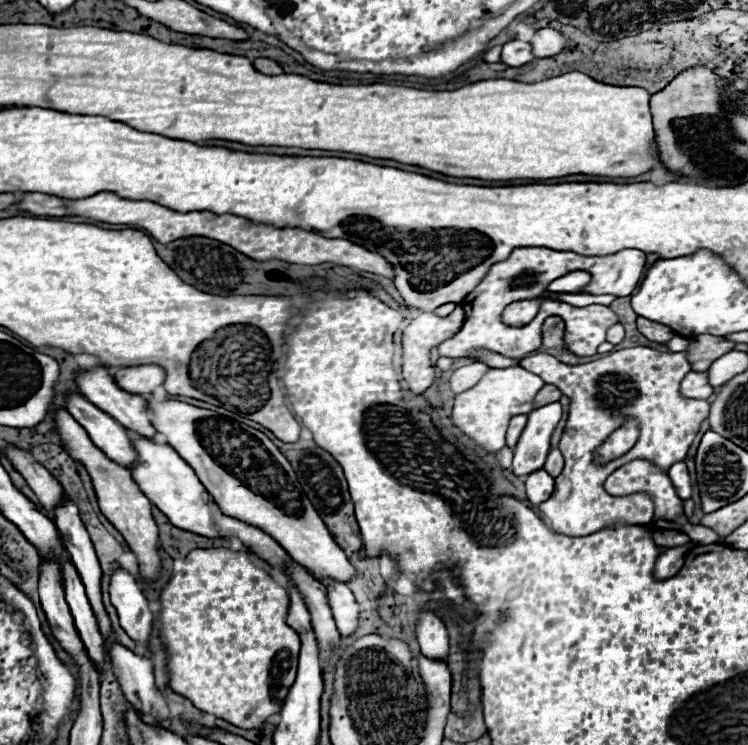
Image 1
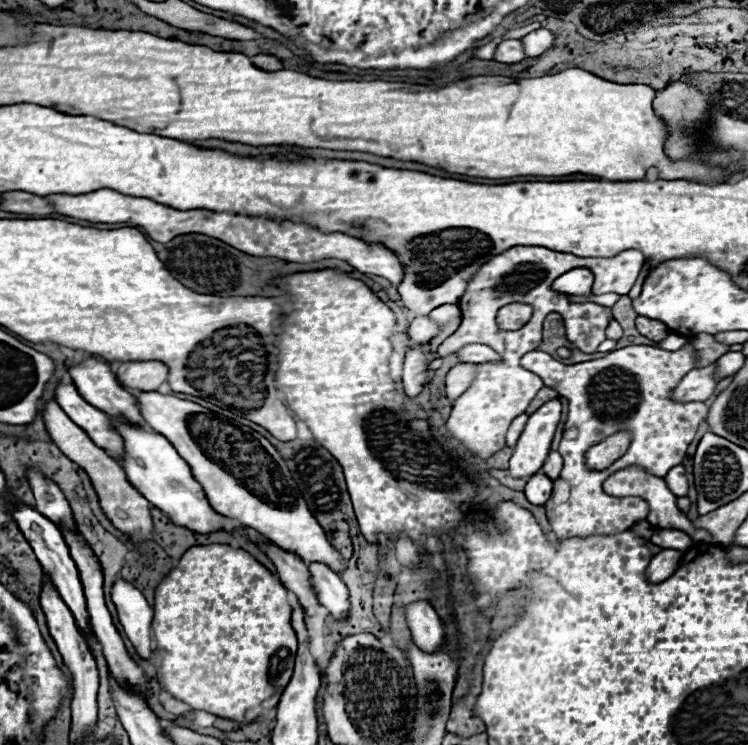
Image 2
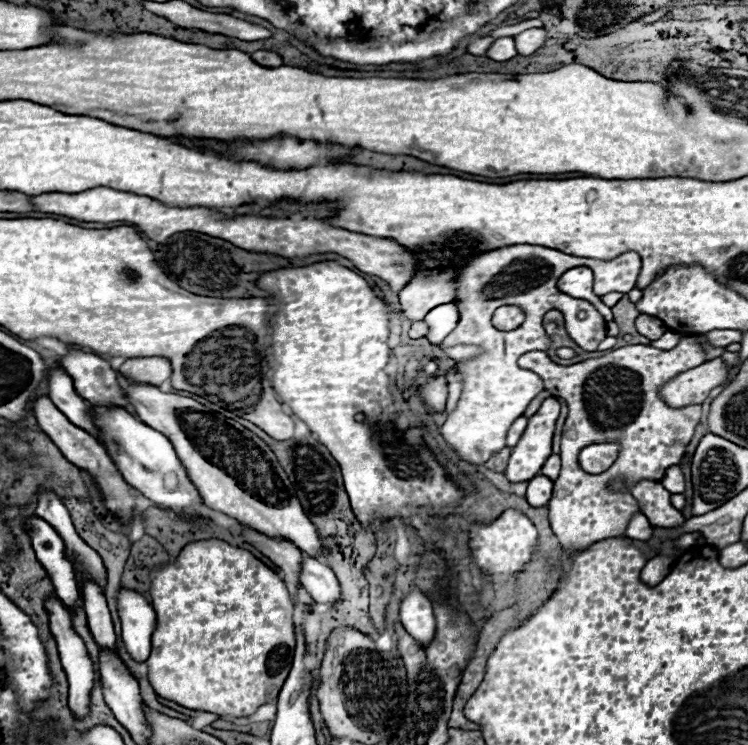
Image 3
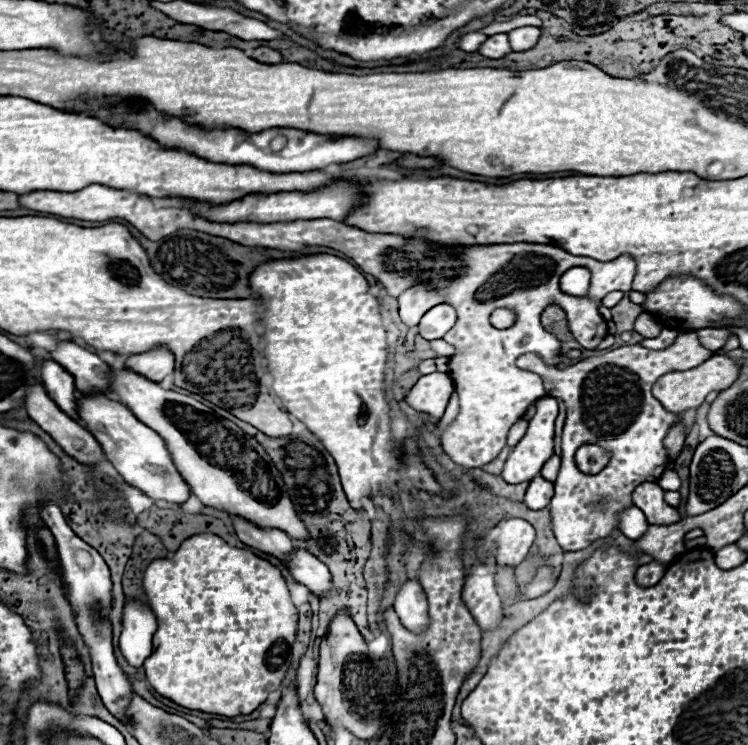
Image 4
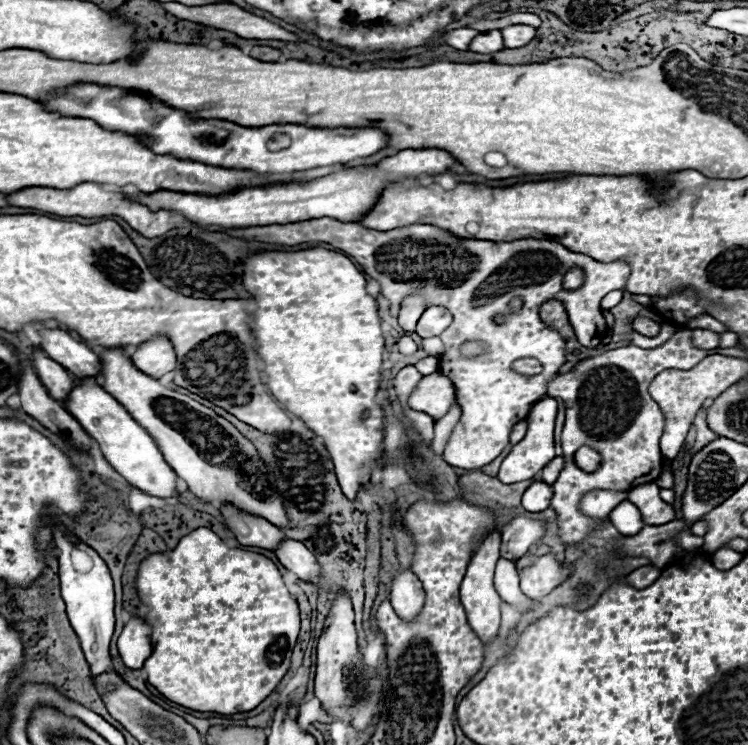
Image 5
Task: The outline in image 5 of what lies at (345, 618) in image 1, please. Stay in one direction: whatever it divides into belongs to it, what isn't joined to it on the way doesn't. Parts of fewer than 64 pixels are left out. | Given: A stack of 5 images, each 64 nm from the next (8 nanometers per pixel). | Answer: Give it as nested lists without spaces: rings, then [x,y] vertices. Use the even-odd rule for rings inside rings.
[[[284,540],[284,544],[276,548],[276,556],[280,564],[290,572],[294,572],[300,580],[312,584],[318,582],[322,574],[322,566],[316,562],[316,556],[298,540]]]

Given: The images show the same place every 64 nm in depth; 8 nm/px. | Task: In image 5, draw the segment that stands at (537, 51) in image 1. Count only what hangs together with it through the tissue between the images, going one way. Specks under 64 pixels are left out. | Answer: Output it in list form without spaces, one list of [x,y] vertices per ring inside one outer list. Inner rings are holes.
[[[508,26],[508,28],[502,28],[502,34],[504,34],[504,44],[508,48],[516,48],[516,46],[526,46],[536,36],[536,28],[532,28],[532,26]]]

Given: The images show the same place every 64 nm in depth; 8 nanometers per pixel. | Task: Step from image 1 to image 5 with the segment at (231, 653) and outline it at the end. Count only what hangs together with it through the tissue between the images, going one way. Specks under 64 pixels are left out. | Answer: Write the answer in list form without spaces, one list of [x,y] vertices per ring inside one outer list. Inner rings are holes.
[[[198,528],[198,530],[190,532],[188,536],[184,536],[172,552],[148,556],[140,564],[136,588],[138,588],[138,596],[140,596],[142,604],[146,606],[144,618],[152,626],[152,646],[154,646],[154,650],[152,650],[152,656],[146,660],[148,662],[148,682],[160,694],[164,694],[168,700],[172,700],[180,706],[192,708],[192,710],[200,710],[200,712],[220,712],[220,714],[250,712],[278,686],[282,676],[288,672],[292,648],[296,644],[296,636],[298,636],[298,630],[300,630],[298,604],[296,604],[296,600],[292,600],[276,564],[272,560],[268,560],[266,556],[256,554],[256,552],[244,552],[240,548],[228,548],[212,530]]]

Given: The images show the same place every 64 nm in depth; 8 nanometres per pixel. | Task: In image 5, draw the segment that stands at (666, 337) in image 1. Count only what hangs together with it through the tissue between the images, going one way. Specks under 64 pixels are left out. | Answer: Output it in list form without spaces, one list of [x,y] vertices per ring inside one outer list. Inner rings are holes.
[[[638,316],[634,320],[634,330],[638,334],[642,334],[642,336],[650,336],[652,338],[652,336],[656,336],[660,332],[660,324],[650,320],[650,318],[646,318],[646,316]]]

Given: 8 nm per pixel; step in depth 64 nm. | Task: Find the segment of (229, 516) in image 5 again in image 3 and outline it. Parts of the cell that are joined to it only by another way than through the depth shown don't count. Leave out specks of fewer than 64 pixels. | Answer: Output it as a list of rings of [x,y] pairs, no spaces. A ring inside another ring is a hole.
[[[244,528],[244,538],[258,548],[264,556],[268,556],[280,570],[280,578],[294,590],[300,590],[300,566],[302,566],[302,552],[296,550],[290,542],[278,540],[278,538],[268,538],[252,528]]]

